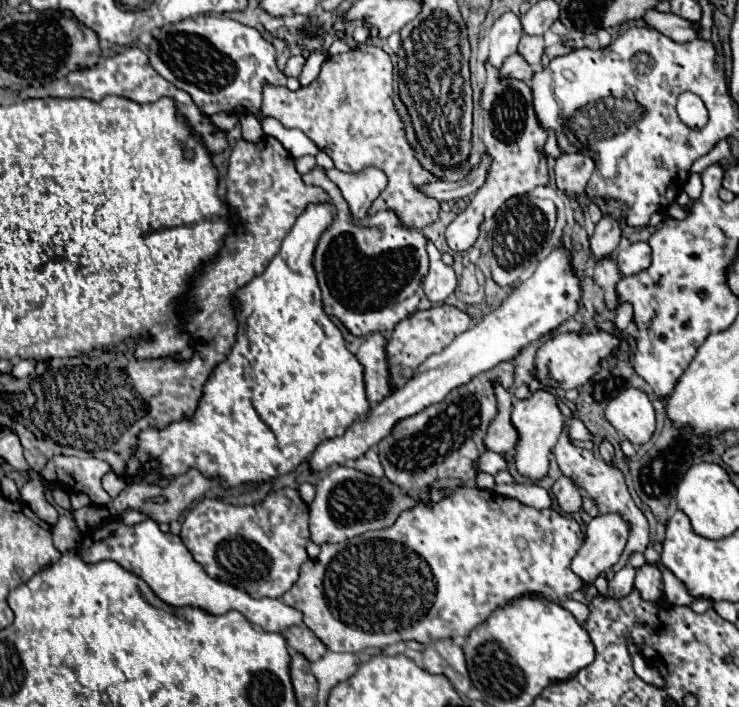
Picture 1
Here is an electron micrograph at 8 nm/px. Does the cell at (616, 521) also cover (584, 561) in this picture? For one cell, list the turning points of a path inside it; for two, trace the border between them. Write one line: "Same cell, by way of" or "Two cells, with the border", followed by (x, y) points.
Same cell, by way of (603, 540)

